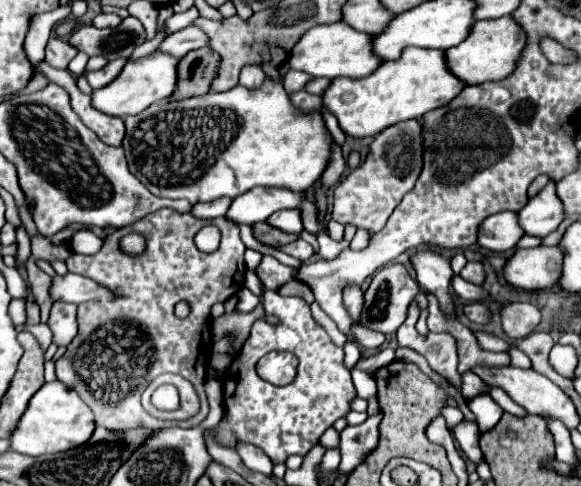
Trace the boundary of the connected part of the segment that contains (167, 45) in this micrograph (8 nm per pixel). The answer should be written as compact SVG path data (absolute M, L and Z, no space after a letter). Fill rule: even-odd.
M190 25L186 29L170 35L160 45L160 51L172 53L176 57L184 57L188 51L194 51L194 49L200 49L200 47L206 47L206 45L208 45L208 35L200 27Z

